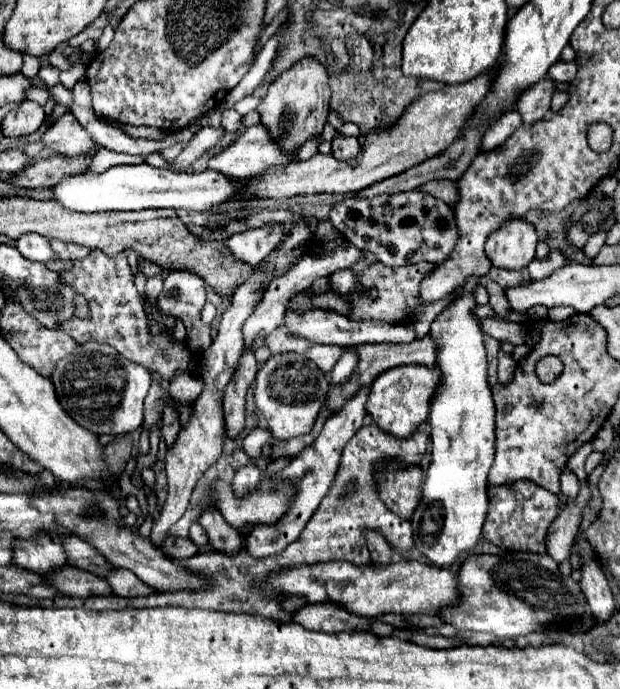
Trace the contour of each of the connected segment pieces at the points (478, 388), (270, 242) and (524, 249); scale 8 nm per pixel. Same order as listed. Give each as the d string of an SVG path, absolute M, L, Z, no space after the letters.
M469 278L457 292L463 294L453 300L439 318L431 324L431 336L437 344L437 368L441 372L441 386L431 402L429 426L433 436L433 456L423 484L423 500L413 514L413 538L415 548L429 560L429 564L445 568L459 560L459 556L477 546L481 528L487 514L487 472L495 456L495 406L491 398L491 386L487 382L487 360L483 346L483 332L479 328L479 318L471 314L475 300L473 288L477 288L477 278Z
M263 224L261 228L233 234L225 244L237 260L249 266L259 266L261 260L287 238L287 234L283 224Z
M517 218L507 220L499 230L495 230L487 238L485 252L493 266L505 270L521 270L533 260L535 246L537 246L535 228L529 222Z

